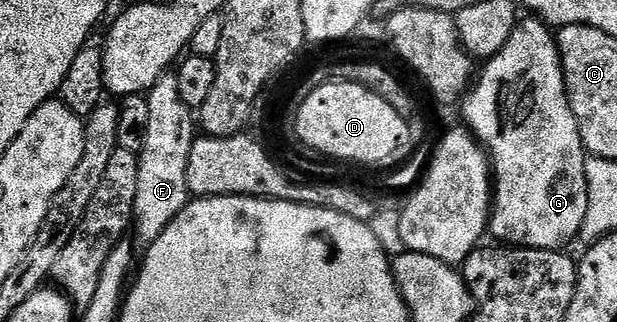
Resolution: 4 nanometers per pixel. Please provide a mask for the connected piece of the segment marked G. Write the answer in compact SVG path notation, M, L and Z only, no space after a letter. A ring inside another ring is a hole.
M525 18L518 22L515 33L511 33L511 41L507 41L507 45L503 45L503 49L499 49L499 53L495 53L492 59L482 66L485 67L482 71L480 68L475 82L470 86L463 99L463 108L465 107L463 123L472 132L476 141L488 152L489 161L492 164L492 211L489 214L488 234L490 236L493 234L497 238L494 240L505 245L527 247L534 251L559 251L568 248L568 243L580 236L583 229L583 217L587 215L587 173L585 172L587 152L581 140L577 118L571 109L569 94L565 88L561 50L557 48L554 32L544 19Z

